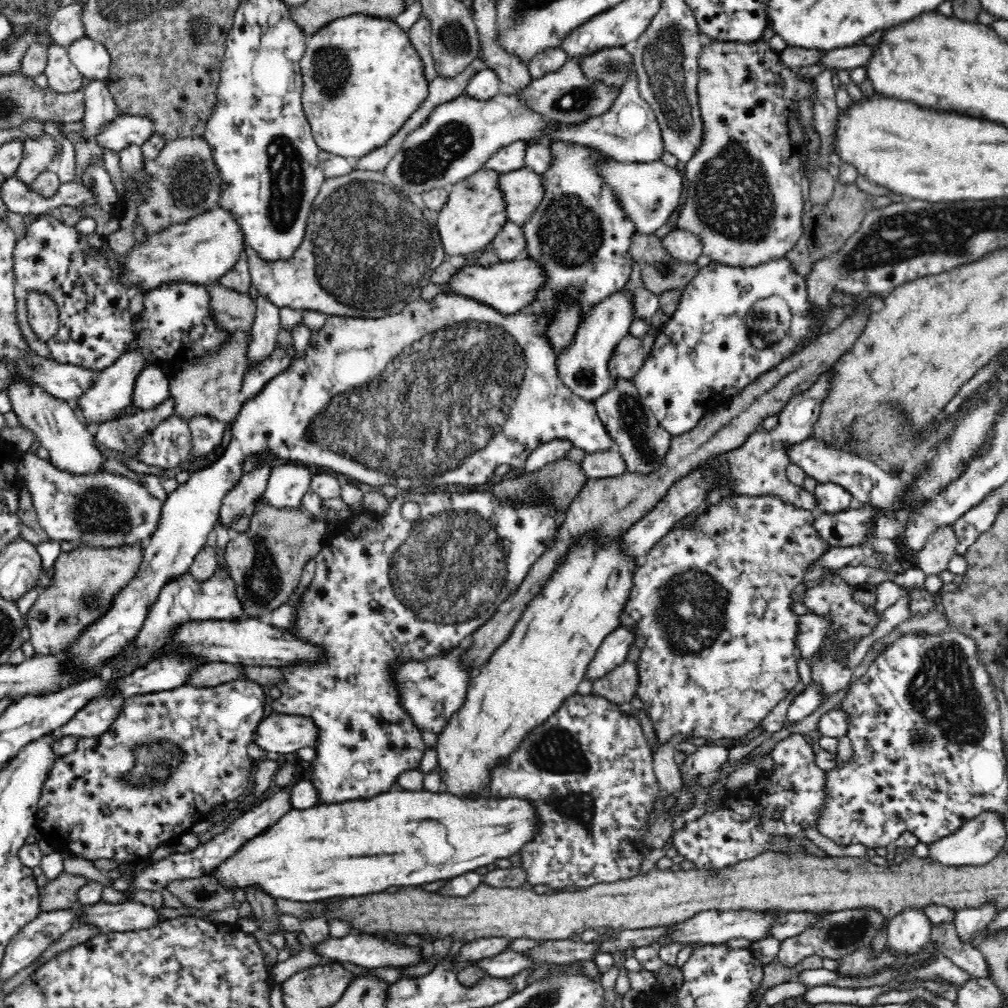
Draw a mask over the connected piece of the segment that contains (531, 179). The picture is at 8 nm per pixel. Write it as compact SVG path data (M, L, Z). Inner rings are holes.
M528 167L500 174L499 187L507 201L509 220L521 227L537 211L545 195L542 177Z

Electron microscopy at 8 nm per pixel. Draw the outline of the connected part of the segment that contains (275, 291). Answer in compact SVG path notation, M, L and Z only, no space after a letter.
M350 171L325 178L313 202L304 240L288 260L264 260L246 240L242 254L248 263L252 284L276 306L378 319L395 315L410 302L418 301L422 288L430 284L432 273L444 261L446 253L437 218L437 213L426 206L421 194L397 189L382 171Z

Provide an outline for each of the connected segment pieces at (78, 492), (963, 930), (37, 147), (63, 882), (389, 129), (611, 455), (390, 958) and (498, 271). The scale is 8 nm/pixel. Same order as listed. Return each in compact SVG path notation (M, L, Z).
M28 450L26 452L18 452L18 456L13 460L16 462L15 468L17 474L22 479L22 483L26 484L30 495L32 495L32 500L35 507L35 512L37 513L39 519L39 532L45 536L47 539L51 540L78 540L80 543L91 544L92 546L102 546L106 548L112 548L117 546L122 546L122 544L138 544L138 542L145 545L149 540L152 533L155 532L157 525L159 524L159 519L161 518L162 504L163 502L154 498L150 492L145 488L142 483L134 482L134 480L129 480L122 475L109 473L108 471L102 472L102 474L96 474L96 476L73 476L72 474L67 474L62 470L54 467L47 460L42 460L38 458L36 454L30 453Z
M984 905L980 908L963 908L955 912L955 929L963 944L973 944L996 917L994 905Z
M44 134L39 139L26 138L23 143L25 144L23 158L12 177L20 179L24 185L30 187L36 177L48 166L48 162L54 158L57 141L50 135Z
M62 873L58 878L48 881L40 890L41 912L60 910L60 908L77 908L76 892L78 888L90 882L90 878Z
M358 14L333 20L330 24L327 24L324 28L320 28L318 32L307 38L305 53L299 63L302 75L301 98L303 112L310 123L316 144L320 147L321 151L330 153L331 155L341 156L347 159L358 159L384 146L402 128L402 125L410 117L414 116L414 112L418 112L422 108L422 104L428 98L429 80L425 75L425 66L422 57L416 48L414 48L414 45L412 45L409 33L406 33L395 21L391 21L388 18L383 19Z
M617 448L610 452L587 453L581 466L588 479L616 477L628 471L628 464Z
M351 932L345 938L330 937L326 944L313 946L316 955L336 961L351 962L367 969L387 966L402 969L421 962L428 957L431 947L419 952L416 947L391 946L389 942L381 942L377 938L356 936Z
M526 256L489 267L478 264L464 266L451 278L447 291L479 300L506 315L531 308L537 294L547 285L548 281L545 268L537 260Z

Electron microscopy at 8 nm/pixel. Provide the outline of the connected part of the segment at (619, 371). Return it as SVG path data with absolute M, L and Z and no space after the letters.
M626 335L616 345L615 352L609 360L609 373L613 378L631 379L644 364L642 342L638 337Z

